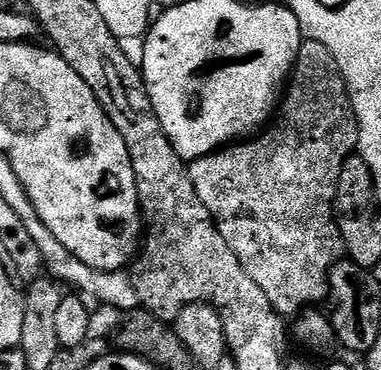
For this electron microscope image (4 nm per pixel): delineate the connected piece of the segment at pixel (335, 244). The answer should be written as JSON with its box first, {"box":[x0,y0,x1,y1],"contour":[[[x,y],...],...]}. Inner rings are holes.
{"box":[188,40,360,318],"contour":[[[304,40],[296,55],[296,66],[290,73],[286,91],[282,96],[282,103],[279,105],[270,127],[261,131],[255,138],[233,143],[231,146],[221,148],[219,152],[211,152],[209,156],[191,161],[188,173],[194,182],[194,190],[198,190],[198,198],[202,202],[202,206],[206,206],[206,210],[210,210],[212,221],[218,226],[222,238],[226,238],[226,246],[230,246],[230,250],[234,250],[234,254],[238,254],[238,262],[242,262],[242,270],[246,270],[246,274],[250,274],[250,278],[254,278],[254,282],[258,282],[258,287],[266,293],[266,298],[270,298],[274,310],[285,318],[299,317],[305,310],[311,309],[313,306],[320,306],[318,305],[320,303],[323,305],[327,301],[328,275],[332,267],[345,255],[344,239],[340,233],[340,227],[336,225],[336,191],[342,174],[342,166],[359,147],[360,127],[348,97],[348,87],[338,70],[338,62],[334,62],[334,54],[330,54],[330,50],[326,50],[326,46],[322,46],[322,42]]]}

